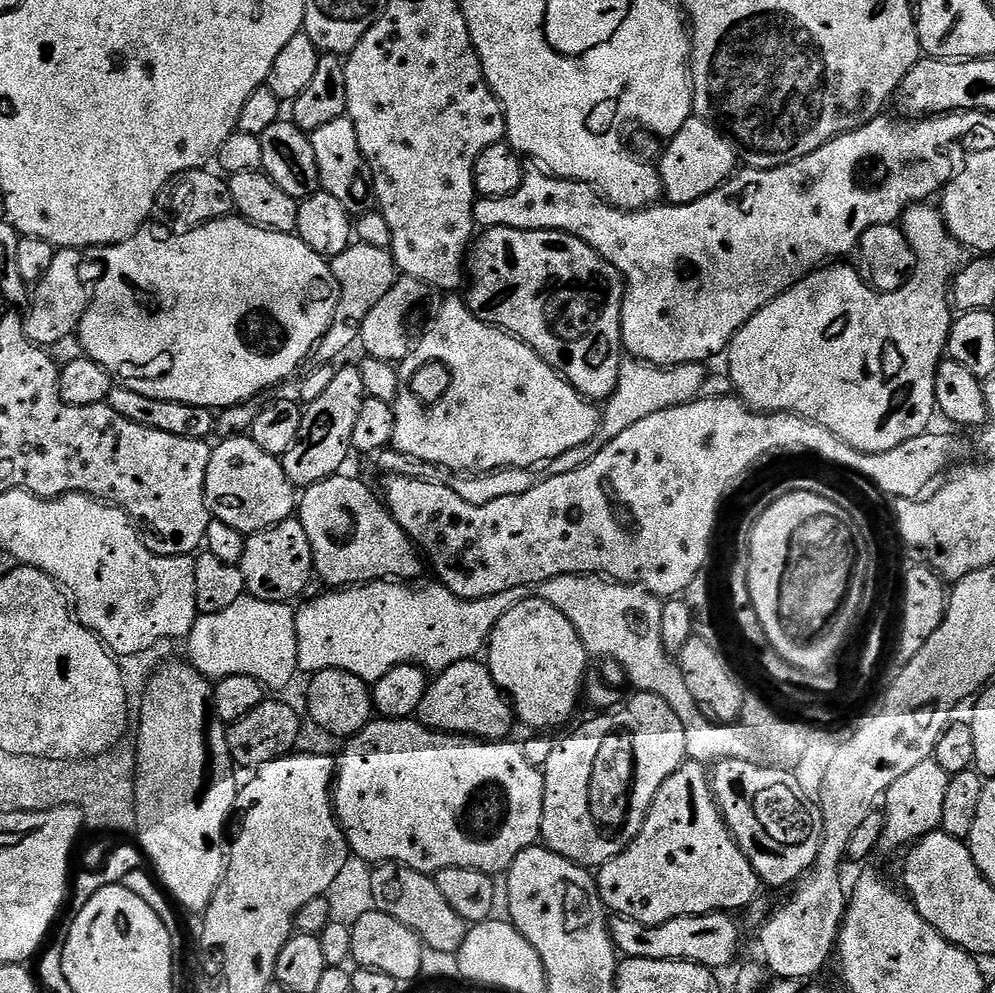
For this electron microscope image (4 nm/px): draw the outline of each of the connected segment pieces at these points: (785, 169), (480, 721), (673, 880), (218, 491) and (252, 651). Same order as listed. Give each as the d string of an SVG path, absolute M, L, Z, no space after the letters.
M962 112L959 114L941 114L938 116L933 116L931 118L920 118L915 122L908 122L912 124L899 124L896 120L891 120L888 117L888 114L881 114L875 118L873 118L870 123L863 124L860 128L854 128L851 132L844 132L841 136L835 136L830 143L824 144L818 150L814 150L814 154L810 154L809 156L803 156L800 160L795 160L794 162L790 162L789 164L783 164L782 166L778 166L777 168L749 168L745 167L743 170L737 171L735 175L733 175L732 179L728 181L727 184L724 184L720 188L715 188L710 194L706 194L702 197L698 202L690 202L689 204L668 204L667 206L653 206L650 208L644 208L640 212L623 212L622 209L614 207L614 205L609 204L607 200L604 199L603 196L600 195L599 192L596 191L595 188L592 188L589 184L584 184L580 180L562 180L559 176L553 176L544 170L536 170L540 172L532 172L532 170L525 171L524 181L520 184L520 188L509 196L499 196L498 198L494 198L493 200L489 200L487 198L477 199L476 205L474 206L474 218L476 219L477 225L481 229L487 230L490 228L517 228L518 230L526 230L527 232L565 232L566 234L570 234L571 236L576 236L582 242L586 242L591 246L597 254L601 256L603 260L607 264L612 264L616 269L619 270L621 276L624 278L624 282L626 285L626 291L624 293L624 305L620 308L620 338L622 341L622 348L625 353L628 352L633 361L643 362L645 364L651 364L653 368L676 368L679 364L698 364L701 362L708 362L708 359L711 356L716 356L725 351L728 345L732 343L732 339L735 338L737 332L740 331L741 328L744 327L744 324L750 319L754 318L754 314L758 314L761 312L764 307L766 307L771 300L776 300L782 295L783 292L787 292L788 289L794 287L798 281L803 280L805 276L808 275L809 272L817 271L821 266L827 265L824 264L827 260L832 260L835 256L844 256L848 251L855 249L857 245L860 243L860 239L862 238L862 234L867 228L873 228L874 226L878 226L879 224L896 224L897 221L901 219L904 215L904 211L908 208L912 207L914 204L919 204L921 202L927 201L929 198L927 196L932 196L941 191L945 187L946 180L943 180L940 176L924 176L924 163L927 160L932 160L936 156L936 151L939 148L944 148L947 144L952 144L955 140L960 140L963 136L968 136L972 131L976 128L976 120L978 120L977 113L974 112Z
M479 659L463 660L439 673L429 683L426 694L420 703L419 723L433 732L446 732L470 736L493 742L509 739L514 725L514 709L507 696L494 682L492 671L487 663Z
M686 762L674 774L670 774L670 778L666 778L666 782L662 782L662 786L658 790L658 794L654 798L654 802L650 806L648 816L644 820L644 825L640 833L632 840L632 845L622 854L618 854L610 862L606 862L603 868L598 872L598 884L602 889L602 895L606 901L607 907L613 913L621 916L629 916L643 924L665 924L674 918L682 918L683 916L704 916L708 912L723 912L725 910L733 910L732 908L747 909L753 900L761 895L762 881L757 876L756 871L750 866L750 862L746 858L746 854L736 845L732 838L732 831L724 824L724 818L720 815L720 807L716 805L716 800L712 796L712 785L710 783L710 772L703 764L693 764Z
M248 434L232 436L212 448L204 489L209 513L215 519L226 522L226 526L234 526L234 530L245 534L255 534L264 532L268 528L275 528L283 520L289 519L298 508L298 492L289 482L283 463L266 450L262 450L262 446L253 442L251 435Z
M245 594L238 602L234 602L234 606L226 606L226 610L197 615L192 632L186 637L189 656L187 659L203 676L216 682L224 680L227 676L249 676L264 685L265 689L284 688L300 672L297 609L292 607L291 603L266 602L256 596Z

